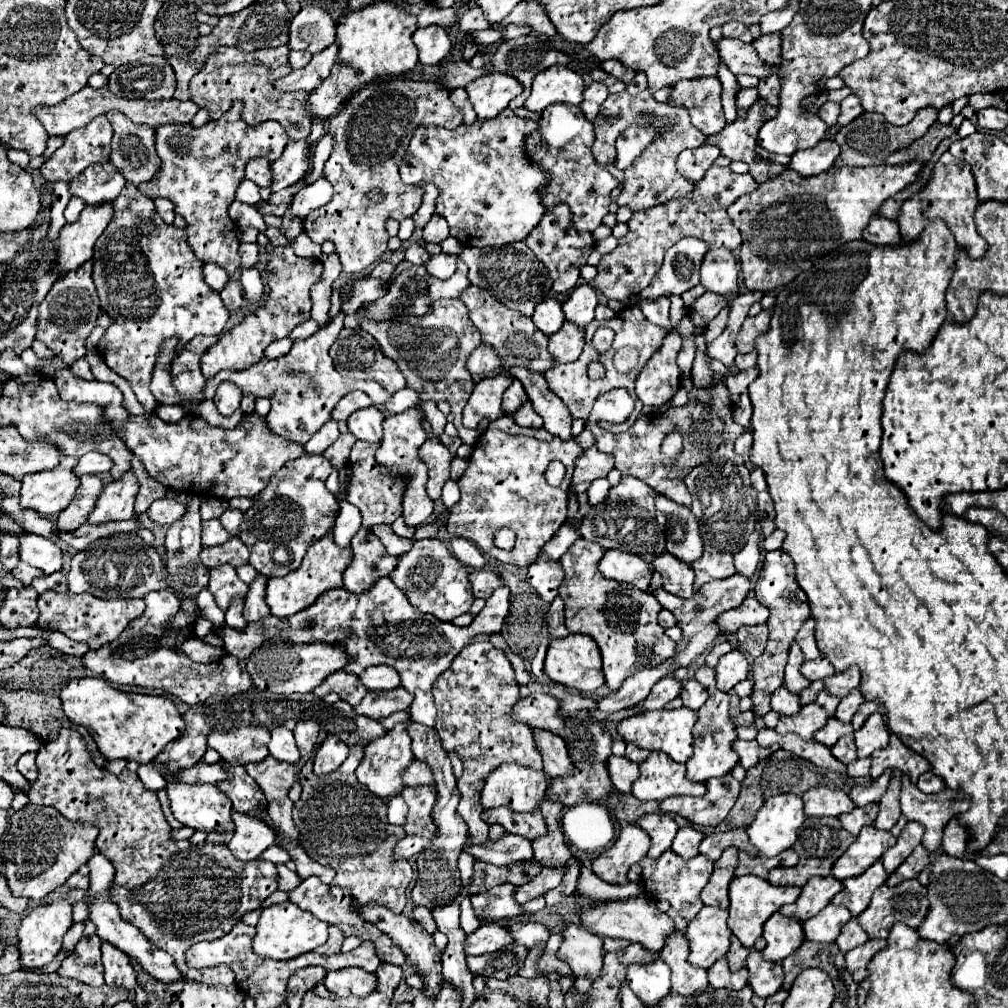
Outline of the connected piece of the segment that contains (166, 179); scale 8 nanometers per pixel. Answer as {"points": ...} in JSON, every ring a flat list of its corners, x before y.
{"points":[[242,103,234,105,216,121,208,121,204,127,192,127,168,123,156,127,156,153,162,159,158,173,138,185,138,191,150,199,166,197,174,203,178,215,188,223,188,243,198,259,204,263,220,265,232,275,240,265,236,225,228,217,228,205,234,201,234,191,244,179,244,165,252,157,266,157,274,161,280,157,288,143,284,127,276,121,264,121,250,127,242,121]]}

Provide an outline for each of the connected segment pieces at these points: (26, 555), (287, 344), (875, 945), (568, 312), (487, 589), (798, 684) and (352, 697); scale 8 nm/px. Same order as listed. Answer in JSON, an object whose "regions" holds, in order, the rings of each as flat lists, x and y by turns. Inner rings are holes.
{"regions":[[[36,533,20,535,20,559,32,567,42,569,48,575,62,569,60,547,56,547,50,539]],[[280,339,280,341,274,341,274,343,270,343,268,347,266,347,266,351,264,351,264,357,266,359,276,359,276,357,282,357,286,351,290,351,290,347,292,347,292,339]],[[868,939,864,945,858,945,856,949,846,953,846,969,852,973,852,979,856,983,860,983,866,977,866,965,870,963,872,955,876,955,876,951,884,947,886,947,884,939]],[[582,283,580,287,576,287,576,291,572,291,570,299,562,303,562,309,570,323,574,323,580,329,586,329,586,325,594,321,596,305,598,305,596,291,590,285]],[[486,569,470,571,468,579,472,585,474,597,480,597,480,599,488,599,494,593,494,589,502,587,502,579,494,571,486,571]],[[792,643,790,647,790,657,788,657,788,663,786,663,786,677,784,677,784,685,788,691,792,693,802,693,810,681,800,673,800,667,804,663,804,657,802,657,802,651,800,651,800,645,798,643]],[[336,671,336,673,328,675,328,677,314,689,314,693,316,693,318,697,324,697,326,693,336,691,336,687,340,687,340,691,338,691,340,699,344,699,344,701,348,701,348,703,352,703,352,705,358,705,358,703,364,699,364,695,366,695,366,687,360,683,360,679,358,679,356,675,348,675,348,673,344,673,344,671]]]}

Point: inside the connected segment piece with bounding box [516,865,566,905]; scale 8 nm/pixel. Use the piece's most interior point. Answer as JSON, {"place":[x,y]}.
{"place":[550,877]}

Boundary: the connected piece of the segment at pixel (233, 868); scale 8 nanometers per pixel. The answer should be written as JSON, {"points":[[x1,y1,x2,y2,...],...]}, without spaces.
{"points":[[60,729,56,741,42,745,36,755,36,765,38,779,28,791,30,803,50,805,70,821,90,823,100,829,98,851,106,855,116,869,112,899,118,903,120,915,136,925,154,947,170,953,176,967,184,973,186,979,202,981,208,985,232,985,234,975,232,971,228,971,228,967,188,969,184,953,190,945,198,941,212,941,224,937,242,919,244,913,262,907,266,897,278,889,278,871,274,863,262,857,254,861,240,861,228,851,226,843,190,845,188,841,168,839,168,821,162,815,156,793,144,789,138,775,128,769,124,769,122,775,112,775,104,767,98,767,90,757,84,737,76,729]]}

